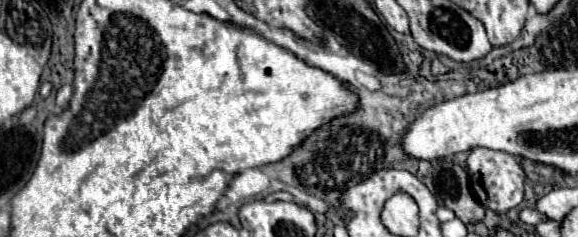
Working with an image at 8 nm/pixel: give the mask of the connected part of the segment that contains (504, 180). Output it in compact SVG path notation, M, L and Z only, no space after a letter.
M475 148L467 156L465 170L471 178L471 188L481 202L481 206L493 210L493 212L509 212L517 208L523 202L523 182L525 182L525 172L515 160L515 156L507 152L497 152L489 148Z

